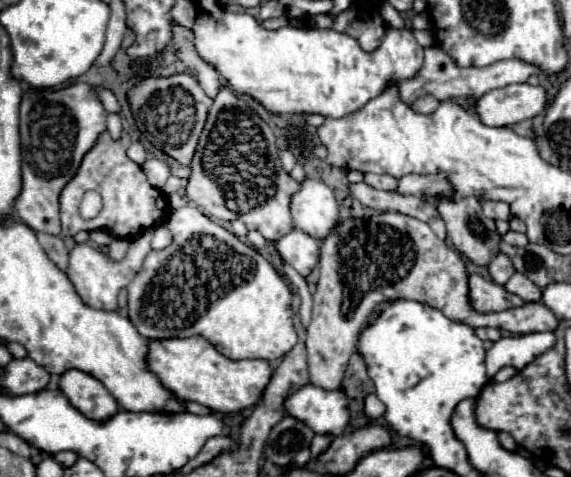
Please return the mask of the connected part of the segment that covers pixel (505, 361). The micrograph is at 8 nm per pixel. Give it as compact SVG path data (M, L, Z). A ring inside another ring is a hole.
M528 333L516 337L502 337L486 351L486 371L492 379L502 367L526 367L534 357L542 355L554 345L554 333Z

